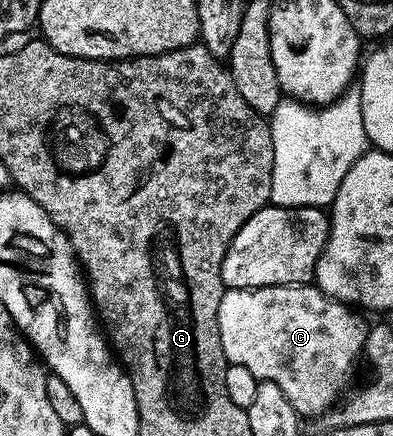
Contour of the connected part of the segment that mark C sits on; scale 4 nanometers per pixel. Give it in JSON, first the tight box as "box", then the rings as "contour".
{"box":[218,283,370,418],"contour":[[[312,283],[225,289],[222,303],[218,303],[218,335],[222,339],[222,351],[229,365],[246,367],[246,371],[250,371],[257,382],[278,383],[282,395],[290,399],[294,411],[301,418],[319,418],[345,396],[346,390],[353,384],[351,381],[356,373],[356,364],[364,357],[364,344],[370,325],[359,315],[353,306],[327,297]]]}

